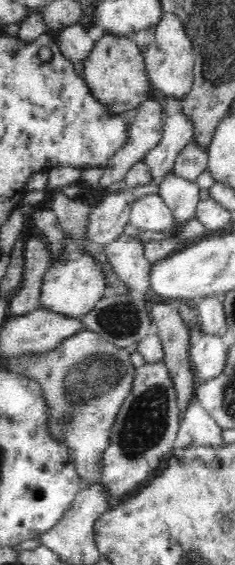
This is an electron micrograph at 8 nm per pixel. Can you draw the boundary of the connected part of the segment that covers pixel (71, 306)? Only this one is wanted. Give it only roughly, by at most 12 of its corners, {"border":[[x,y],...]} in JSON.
{"border":[[71,246],[46,270],[40,305],[82,319],[104,297],[98,258]]}

